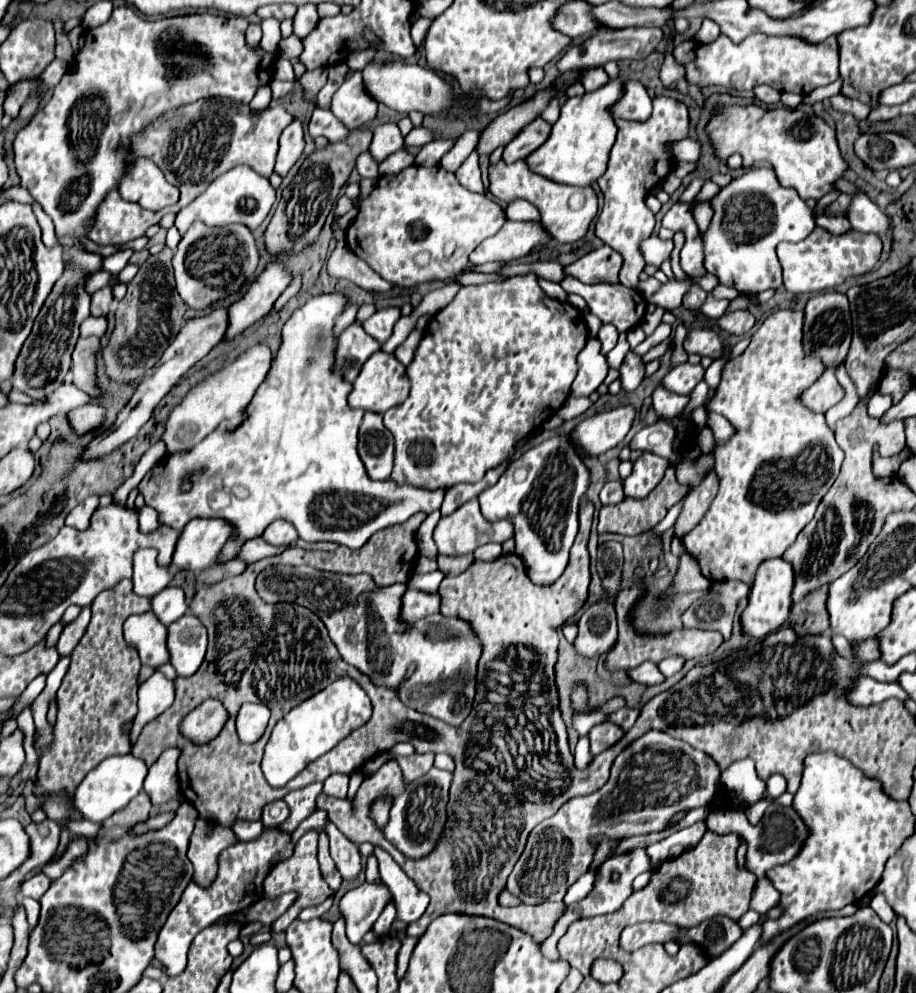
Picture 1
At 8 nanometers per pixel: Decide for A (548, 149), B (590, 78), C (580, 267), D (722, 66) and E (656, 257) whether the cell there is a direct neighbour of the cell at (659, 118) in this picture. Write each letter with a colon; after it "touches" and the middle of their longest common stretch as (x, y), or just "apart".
A: touches (610, 150)
B: apart
C: touches (622, 258)
D: apart
E: touches (642, 251)

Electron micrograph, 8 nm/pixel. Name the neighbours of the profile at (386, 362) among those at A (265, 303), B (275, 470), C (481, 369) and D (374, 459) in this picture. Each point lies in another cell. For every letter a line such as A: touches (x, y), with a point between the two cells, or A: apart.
A: apart
B: touches (348, 401)
C: touches (408, 393)
D: touches (373, 411)

